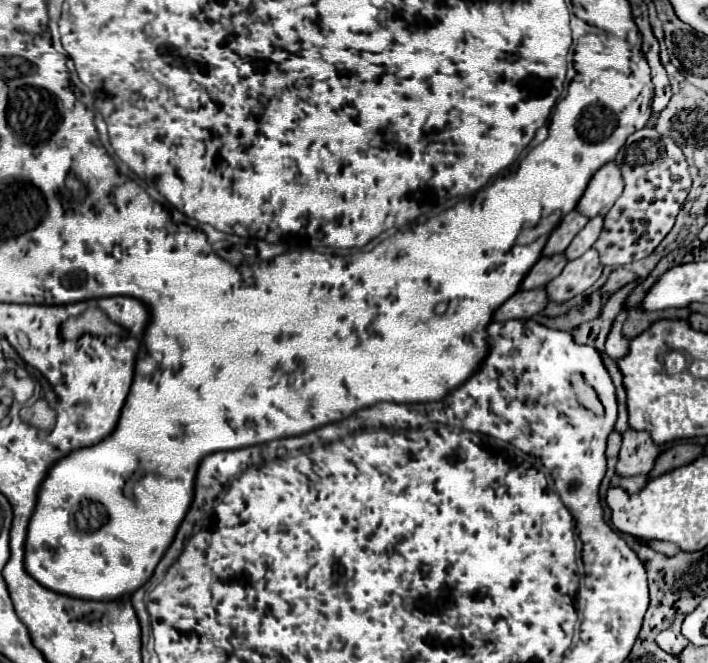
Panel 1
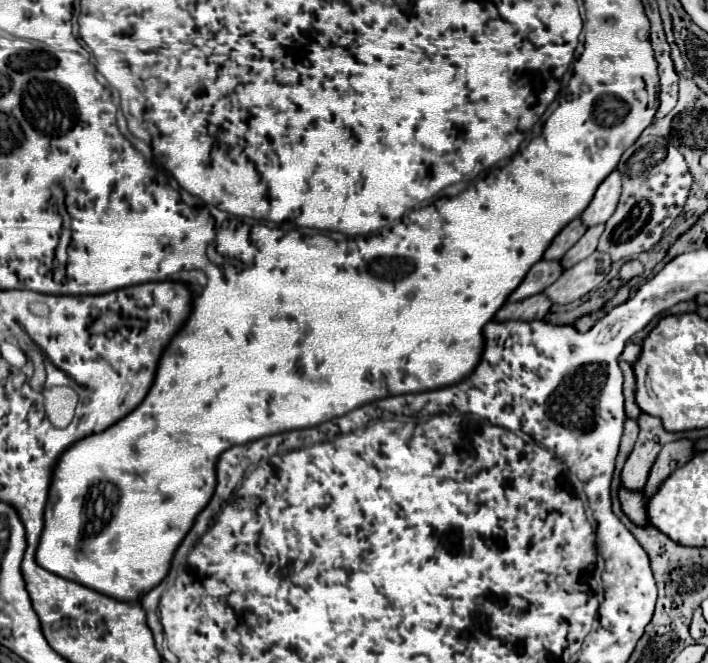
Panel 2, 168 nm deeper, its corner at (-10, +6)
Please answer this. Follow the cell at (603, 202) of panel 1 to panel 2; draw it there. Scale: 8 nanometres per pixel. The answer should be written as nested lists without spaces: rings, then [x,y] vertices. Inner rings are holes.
[[[614,170],[598,186],[592,202],[588,204],[588,208],[580,216],[582,222],[586,226],[594,226],[594,224],[606,222],[614,214],[614,210],[618,206],[620,192],[622,192],[622,178],[620,178],[620,172]]]

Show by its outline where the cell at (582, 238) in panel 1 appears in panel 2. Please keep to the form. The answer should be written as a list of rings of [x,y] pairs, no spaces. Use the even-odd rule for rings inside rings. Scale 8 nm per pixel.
[[[598,224],[598,226],[588,228],[586,234],[584,234],[584,236],[582,236],[582,238],[564,254],[564,258],[560,260],[562,266],[564,266],[564,268],[570,268],[570,266],[574,266],[576,262],[588,258],[588,256],[596,250],[598,238],[600,238],[602,232],[604,232],[604,224]]]

